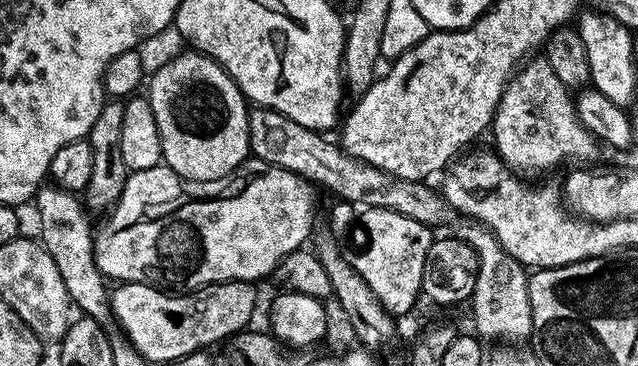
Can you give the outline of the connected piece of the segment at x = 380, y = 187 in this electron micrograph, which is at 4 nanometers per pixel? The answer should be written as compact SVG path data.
M253 107L248 113L248 145L251 155L260 161L270 165L276 165L280 169L288 169L291 172L298 173L309 183L319 186L322 185L332 193L336 198L351 203L356 206L369 208L389 209L392 212L400 213L404 217L410 217L414 221L422 222L431 228L454 224L453 235L462 241L466 241L469 249L478 254L476 264L475 288L472 291L470 307L472 307L472 316L474 318L475 333L481 338L524 338L531 335L532 330L532 311L529 304L528 274L524 266L514 259L512 255L506 254L504 248L497 241L495 233L489 231L483 225L477 224L467 218L460 217L459 212L449 205L445 197L436 189L432 190L429 183L425 181L416 181L410 179L398 178L356 156L349 155L337 143L336 145L328 140L323 133L312 131L309 128L302 127L293 119L286 118L278 111L272 108Z

